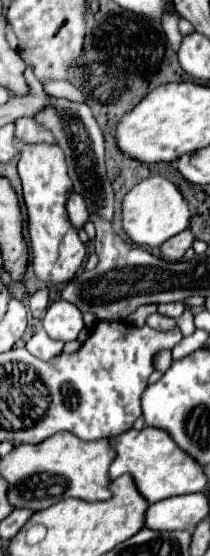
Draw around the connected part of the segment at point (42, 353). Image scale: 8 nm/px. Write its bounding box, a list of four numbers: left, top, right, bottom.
[25,328,63,360]

